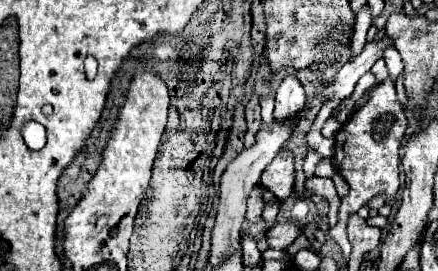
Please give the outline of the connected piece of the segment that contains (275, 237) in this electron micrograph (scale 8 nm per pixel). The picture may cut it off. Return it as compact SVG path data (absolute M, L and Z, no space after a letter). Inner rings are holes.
M282 221L276 223L270 231L268 231L268 245L272 249L286 249L290 243L294 243L294 239L302 233L302 229L290 221Z

